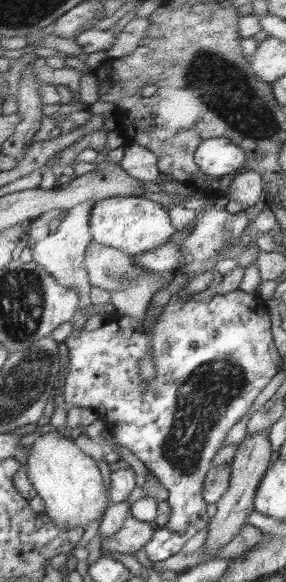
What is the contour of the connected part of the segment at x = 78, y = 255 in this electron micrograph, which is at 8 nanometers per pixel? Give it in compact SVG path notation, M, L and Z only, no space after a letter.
M87 201L72 207L65 215L65 218L61 220L57 230L50 232L46 239L31 245L33 249L32 261L37 263L37 265L42 265L44 270L57 280L57 283L61 283L67 287L74 287L77 290L80 296L80 303L76 315L71 321L74 323L75 330L81 330L83 328L84 323L88 320L86 316L87 310L83 310L89 310L92 305L92 301L90 300L90 289L92 285L84 264L84 257L85 251L92 241L88 221L90 209L94 203L95 201Z

